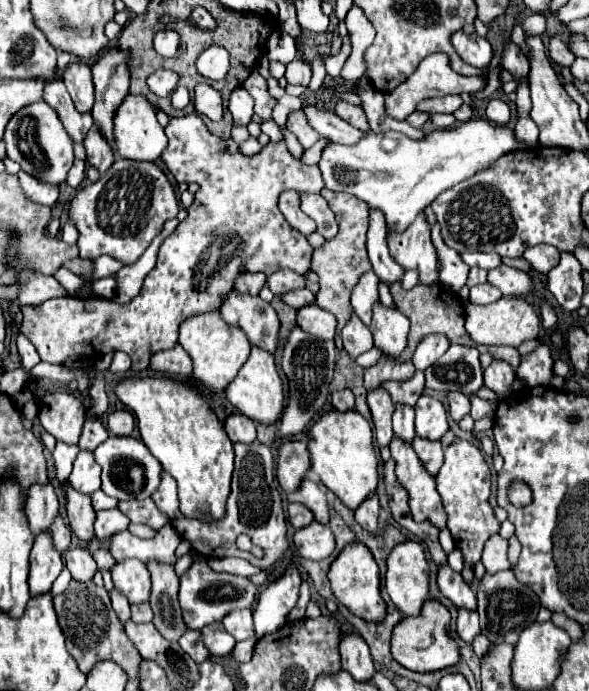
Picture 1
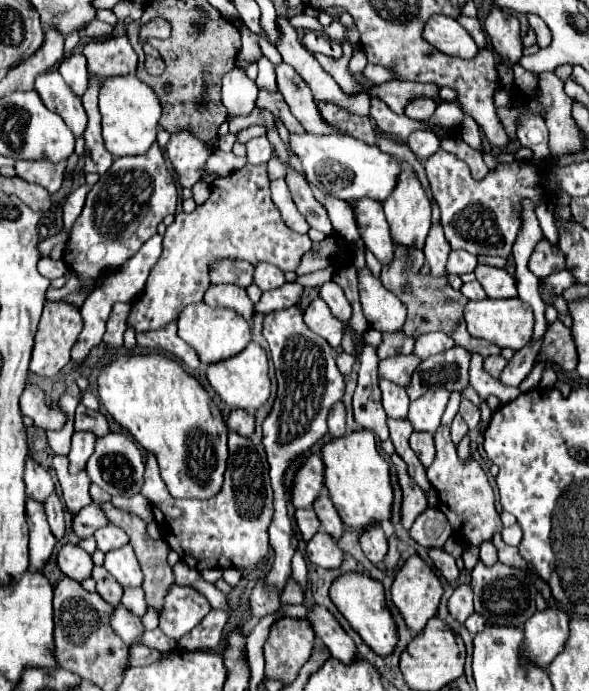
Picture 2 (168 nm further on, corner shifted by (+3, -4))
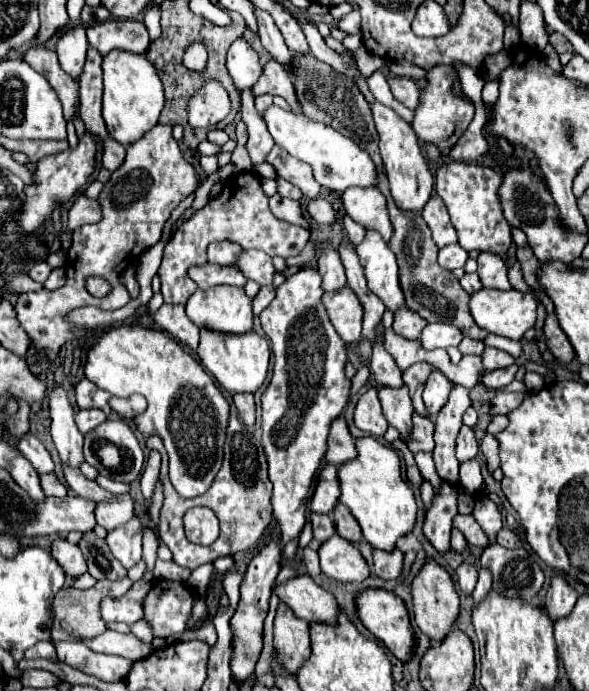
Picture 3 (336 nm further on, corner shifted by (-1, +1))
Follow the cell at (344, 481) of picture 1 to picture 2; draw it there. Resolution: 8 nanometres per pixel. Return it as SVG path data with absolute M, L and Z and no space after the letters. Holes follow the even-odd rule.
M370 430L350 432L342 438L332 438L322 446L322 462L326 470L326 482L330 500L336 506L344 524L356 532L364 530L370 522L382 522L390 518L392 486L388 462L376 448L376 436Z

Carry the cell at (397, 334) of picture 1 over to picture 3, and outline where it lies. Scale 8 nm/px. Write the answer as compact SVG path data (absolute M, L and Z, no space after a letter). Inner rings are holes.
M366 231L362 243L356 245L356 253L366 269L370 291L378 295L388 309L398 311L404 305L404 295L398 283L396 257L388 243L380 237L380 233Z

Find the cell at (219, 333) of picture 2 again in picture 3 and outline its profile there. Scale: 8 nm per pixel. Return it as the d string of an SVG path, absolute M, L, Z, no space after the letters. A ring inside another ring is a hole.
M220 285L214 289L198 289L186 303L186 315L198 327L224 333L252 331L252 299L244 289Z

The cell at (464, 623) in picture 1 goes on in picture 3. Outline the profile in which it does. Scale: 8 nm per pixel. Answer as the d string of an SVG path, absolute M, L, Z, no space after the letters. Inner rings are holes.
M464 561L458 569L456 569L456 575L458 575L458 585L460 589L470 595L474 591L474 585L476 585L476 579L478 579L478 567Z

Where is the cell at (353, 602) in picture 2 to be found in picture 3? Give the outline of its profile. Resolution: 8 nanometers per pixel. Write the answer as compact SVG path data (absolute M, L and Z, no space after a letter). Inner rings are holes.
M366 589L358 595L358 617L366 625L366 629L380 639L400 661L410 661L414 657L414 633L410 625L410 615L404 601L390 591L384 589Z

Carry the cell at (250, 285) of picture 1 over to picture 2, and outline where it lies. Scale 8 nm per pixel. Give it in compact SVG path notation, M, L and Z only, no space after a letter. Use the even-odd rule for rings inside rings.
M220 260L210 272L212 284L236 284L248 288L254 280L254 266L242 260Z

